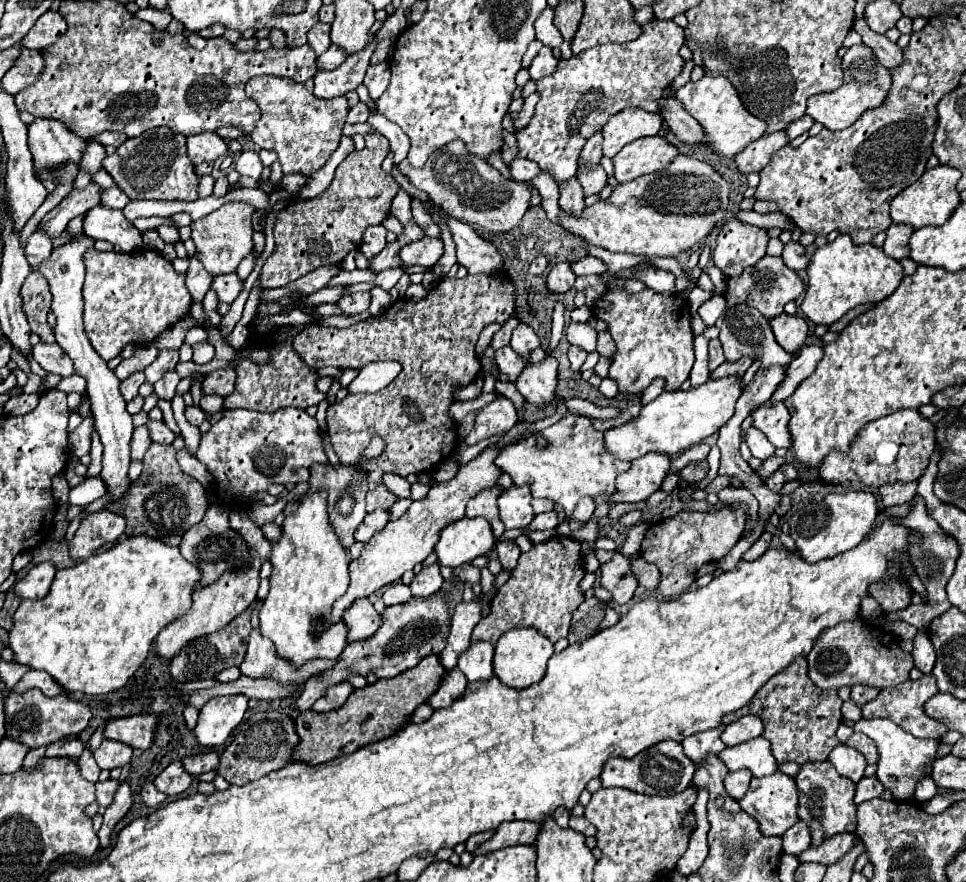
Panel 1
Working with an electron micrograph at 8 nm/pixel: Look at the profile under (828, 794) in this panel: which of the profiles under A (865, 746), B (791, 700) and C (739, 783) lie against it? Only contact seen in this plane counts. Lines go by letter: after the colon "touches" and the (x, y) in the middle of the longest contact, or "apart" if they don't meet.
A: apart
B: touches (815, 761)
C: apart

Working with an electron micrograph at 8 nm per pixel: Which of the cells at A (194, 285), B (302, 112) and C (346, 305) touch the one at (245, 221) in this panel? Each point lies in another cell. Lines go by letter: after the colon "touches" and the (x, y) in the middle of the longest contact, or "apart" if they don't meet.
A: touches (203, 265)
B: apart
C: apart

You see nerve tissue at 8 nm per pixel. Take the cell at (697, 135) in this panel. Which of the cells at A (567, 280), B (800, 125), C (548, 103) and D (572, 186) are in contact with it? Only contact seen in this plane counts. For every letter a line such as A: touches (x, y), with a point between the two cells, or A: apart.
A: apart
B: apart
C: touches (660, 105)
D: apart

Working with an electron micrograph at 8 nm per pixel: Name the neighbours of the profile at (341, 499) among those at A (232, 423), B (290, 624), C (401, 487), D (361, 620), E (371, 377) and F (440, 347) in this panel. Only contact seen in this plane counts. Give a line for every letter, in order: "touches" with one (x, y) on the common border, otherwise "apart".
A: touches (311, 465)
B: touches (328, 517)
C: apart
D: apart
E: apart
F: touches (365, 479)

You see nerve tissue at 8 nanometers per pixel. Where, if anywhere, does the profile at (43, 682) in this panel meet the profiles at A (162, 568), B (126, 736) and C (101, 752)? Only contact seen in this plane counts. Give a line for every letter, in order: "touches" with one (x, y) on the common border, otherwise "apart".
A: touches (52, 677)
B: apart
C: apart

